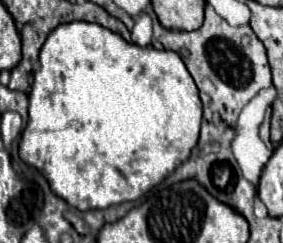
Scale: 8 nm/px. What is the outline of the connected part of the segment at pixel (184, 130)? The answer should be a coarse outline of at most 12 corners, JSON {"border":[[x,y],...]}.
{"border":[[87,21],[39,53],[19,157],[79,211],[199,141],[173,51]]}

